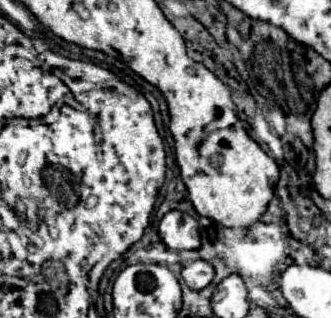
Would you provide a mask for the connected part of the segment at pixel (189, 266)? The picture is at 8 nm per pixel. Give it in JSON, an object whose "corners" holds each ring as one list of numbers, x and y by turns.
{"corners":[[194,260,194,262,186,262,182,266,182,278,186,282,188,288,194,288,194,290,202,290,206,288,212,278,214,278,214,268,210,262,206,260]]}

